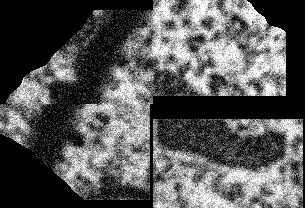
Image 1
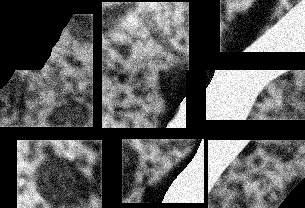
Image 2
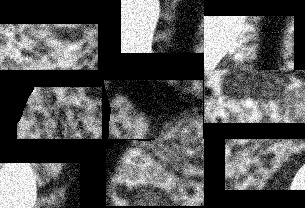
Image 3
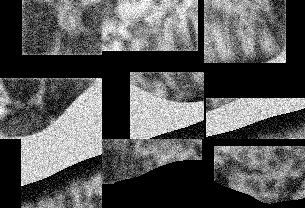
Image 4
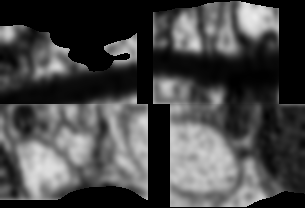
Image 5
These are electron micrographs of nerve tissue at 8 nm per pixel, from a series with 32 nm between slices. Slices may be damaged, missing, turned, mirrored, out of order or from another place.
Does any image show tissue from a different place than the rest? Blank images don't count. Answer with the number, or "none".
5

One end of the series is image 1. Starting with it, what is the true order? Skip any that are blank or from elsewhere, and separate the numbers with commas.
1, 2, 3, 4

